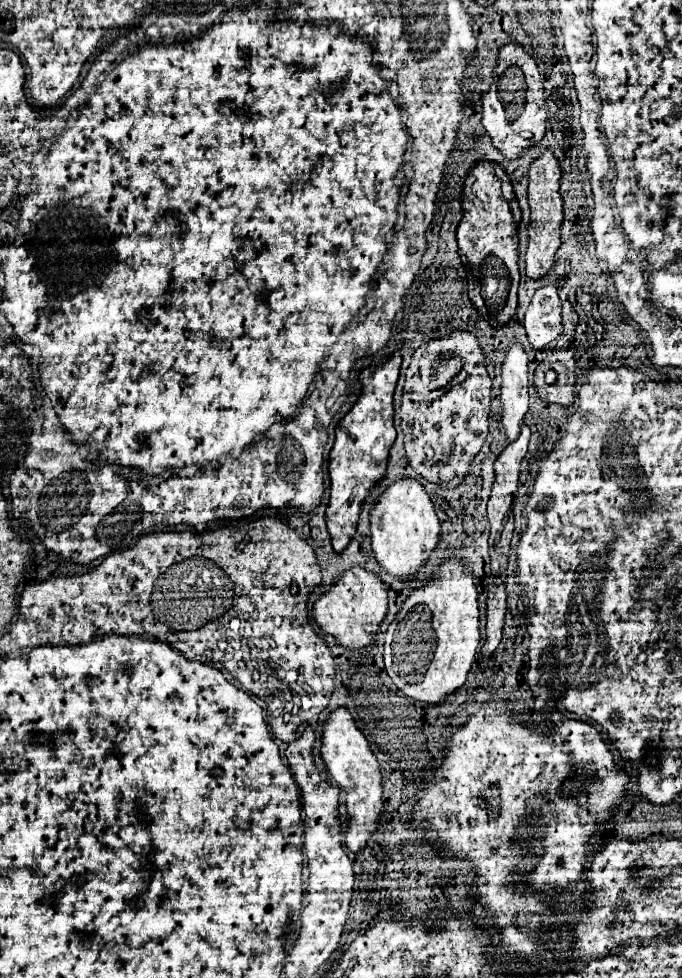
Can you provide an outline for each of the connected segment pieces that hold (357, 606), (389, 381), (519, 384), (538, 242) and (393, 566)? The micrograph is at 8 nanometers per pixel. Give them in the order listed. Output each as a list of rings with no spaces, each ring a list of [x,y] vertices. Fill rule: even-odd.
[[[354,566],[344,572],[338,584],[330,586],[330,590],[316,600],[314,604],[314,622],[322,628],[324,634],[336,638],[336,642],[354,652],[362,652],[366,646],[374,642],[374,636],[388,614],[388,594],[384,584],[368,570]]]
[[[394,354],[384,364],[362,370],[360,382],[364,390],[352,410],[336,426],[336,442],[330,452],[330,504],[326,510],[326,524],[332,536],[332,548],[336,552],[342,552],[352,540],[358,526],[360,508],[368,492],[386,474],[388,452],[396,440],[396,430],[392,424],[392,394],[398,382],[398,366],[400,354]]]
[[[516,342],[506,352],[502,378],[502,424],[508,442],[514,442],[528,412],[528,356]]]
[[[546,150],[530,166],[530,184],[528,184],[528,202],[530,202],[530,226],[528,226],[528,252],[526,252],[526,276],[532,280],[544,278],[556,262],[556,250],[560,248],[560,226],[564,220],[564,204],[560,196],[560,166],[550,150]]]
[[[398,480],[382,494],[380,502],[372,508],[372,552],[376,562],[396,580],[414,580],[420,566],[430,558],[440,540],[440,520],[434,506],[416,480]]]

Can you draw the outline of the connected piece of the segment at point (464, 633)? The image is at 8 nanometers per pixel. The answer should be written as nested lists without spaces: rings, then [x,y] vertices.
[[[460,558],[444,560],[438,566],[436,578],[426,586],[414,590],[398,614],[400,622],[428,622],[428,628],[432,628],[432,636],[436,636],[436,644],[432,644],[432,660],[428,660],[428,672],[424,672],[424,680],[420,680],[420,684],[404,684],[404,680],[396,676],[396,668],[392,668],[392,664],[384,664],[386,672],[398,686],[398,690],[414,702],[438,706],[446,702],[446,696],[464,686],[480,642],[478,592],[474,586],[474,578],[466,572],[466,562]]]

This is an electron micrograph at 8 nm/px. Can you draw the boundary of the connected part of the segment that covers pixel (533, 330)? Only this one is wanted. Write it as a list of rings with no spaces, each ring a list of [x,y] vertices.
[[[544,286],[534,294],[524,318],[524,328],[534,350],[542,350],[562,334],[560,298],[554,286]]]

